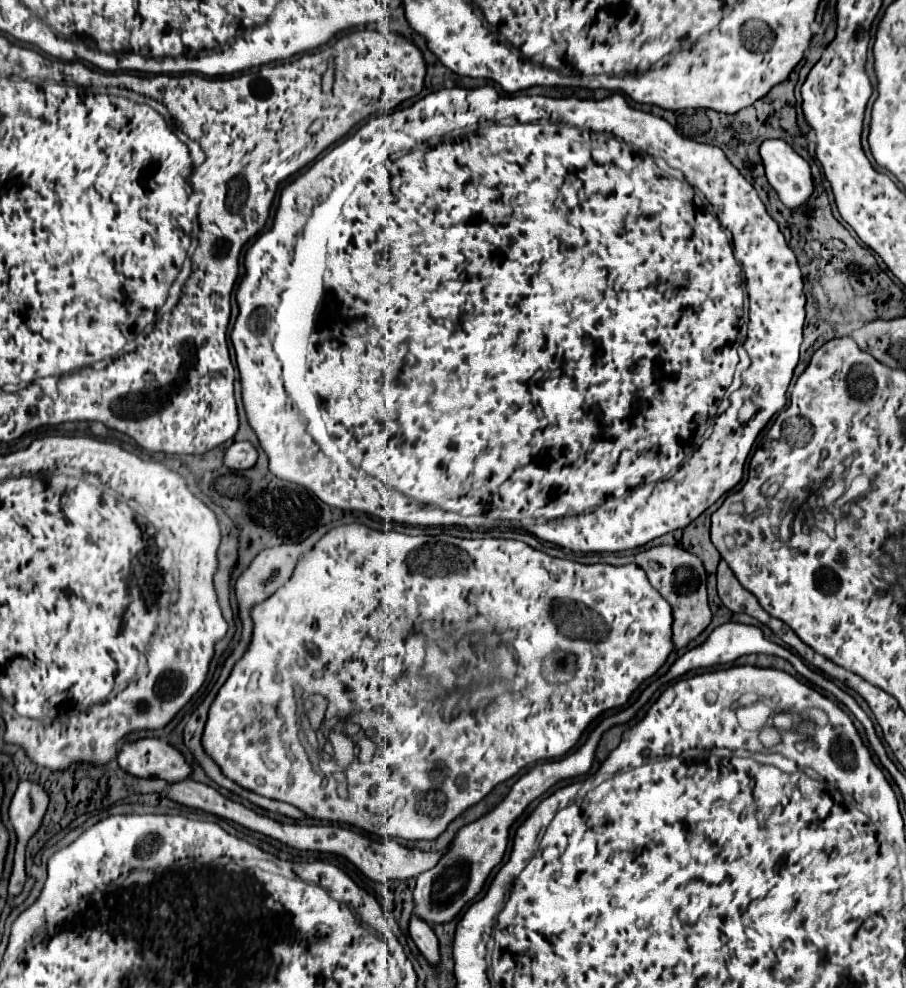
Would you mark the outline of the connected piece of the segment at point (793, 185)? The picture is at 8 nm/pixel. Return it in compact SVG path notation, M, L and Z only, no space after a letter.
M768 139L760 147L768 183L780 195L780 201L794 209L812 195L810 165L786 141Z

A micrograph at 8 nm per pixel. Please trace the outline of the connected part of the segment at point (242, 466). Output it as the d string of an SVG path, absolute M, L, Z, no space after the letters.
M240 441L232 443L224 455L224 465L235 472L242 472L252 468L258 459L258 452L252 443Z

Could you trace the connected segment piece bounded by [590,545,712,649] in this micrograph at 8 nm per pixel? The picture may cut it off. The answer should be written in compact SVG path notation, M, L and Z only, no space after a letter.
M658 545L658 547L652 547L652 549L646 549L646 551L640 551L636 555L590 555L590 559L602 559L602 563L610 563L610 565L626 565L626 563L636 563L640 565L652 587L658 589L662 593L662 597L670 603L672 611L674 611L674 625L672 625L672 641L676 645L676 649L684 649L692 639L696 639L712 621L712 613L710 613L710 607L708 607L708 595L706 595L706 569L702 565L702 561L680 549L680 547L674 547L674 545Z

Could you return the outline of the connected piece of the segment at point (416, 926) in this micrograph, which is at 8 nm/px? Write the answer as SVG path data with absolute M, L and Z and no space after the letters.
M412 917L410 921L410 937L414 939L416 947L420 949L420 953L426 957L426 961L430 965L438 965L440 963L440 947L438 947L438 939L434 935L434 931L430 929L428 923Z

